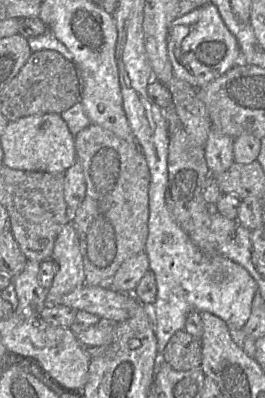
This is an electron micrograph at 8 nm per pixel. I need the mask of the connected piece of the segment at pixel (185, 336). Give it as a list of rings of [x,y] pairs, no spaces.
[[[184,330],[177,331],[168,341],[160,359],[177,371],[201,368],[202,349],[200,339]]]

